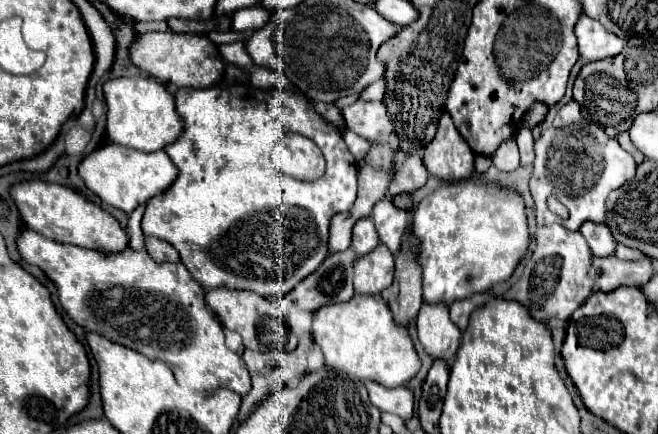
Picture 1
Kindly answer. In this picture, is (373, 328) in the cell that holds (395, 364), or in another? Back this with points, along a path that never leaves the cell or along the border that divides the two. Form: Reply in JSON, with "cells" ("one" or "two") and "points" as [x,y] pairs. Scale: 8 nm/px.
{"cells":"one","points":[[388,343]]}

